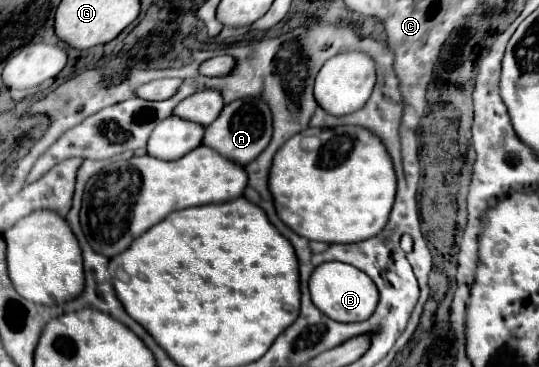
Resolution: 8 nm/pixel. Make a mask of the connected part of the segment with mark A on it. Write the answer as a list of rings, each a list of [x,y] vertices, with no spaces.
[[[238,99],[222,109],[218,119],[206,127],[202,145],[212,147],[224,159],[230,159],[236,165],[246,167],[252,159],[256,159],[268,145],[272,137],[272,117],[268,105],[262,99]]]

